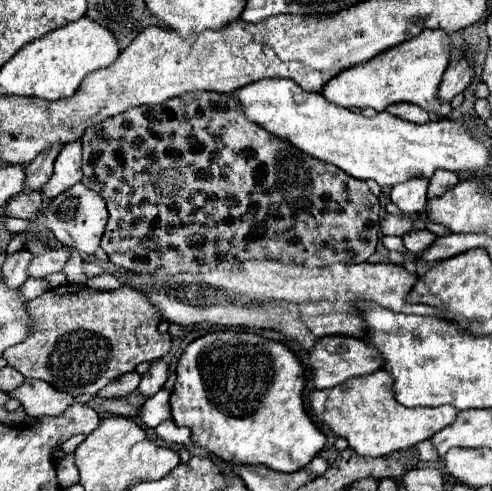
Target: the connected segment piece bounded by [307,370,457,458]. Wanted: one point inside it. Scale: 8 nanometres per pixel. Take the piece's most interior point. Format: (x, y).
(364, 411)

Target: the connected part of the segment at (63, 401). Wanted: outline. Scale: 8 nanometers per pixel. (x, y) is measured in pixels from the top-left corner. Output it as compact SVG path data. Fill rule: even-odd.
M25 380L15 392L9 392L11 398L19 400L25 412L33 418L39 416L61 416L67 406L75 402L73 396L55 390L43 380Z

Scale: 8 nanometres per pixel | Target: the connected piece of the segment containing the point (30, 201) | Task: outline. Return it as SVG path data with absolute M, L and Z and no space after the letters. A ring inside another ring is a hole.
M21 192L7 202L5 214L29 220L39 212L39 208L41 208L41 192L29 192L29 194Z

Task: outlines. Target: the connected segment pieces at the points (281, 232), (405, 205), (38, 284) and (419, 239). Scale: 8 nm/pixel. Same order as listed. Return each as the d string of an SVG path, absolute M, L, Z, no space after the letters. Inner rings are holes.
M187 92L183 96L165 100L157 106L143 106L143 108L129 108L119 116L111 116L91 128L81 138L83 142L83 184L95 190L107 202L109 222L101 240L101 248L107 252L109 260L125 270L153 274L153 272L179 272L195 266L197 272L207 272L211 268L231 268L233 264L246 262L251 258L271 258L279 262L293 262L303 264L307 268L315 266L329 266L333 262L343 264L359 264L367 262L369 256L375 252L379 242L379 200L371 194L369 186L343 170L315 160L291 144L283 142L277 136L271 136L261 126L249 122L237 108L235 100L227 94L219 92Z
M413 176L411 180L393 186L393 204L397 204L403 212L423 212L427 204L427 184L429 180L425 176Z
M27 278L27 282L19 288L19 292L21 292L21 296L25 296L25 300L33 300L47 290L49 290L49 286L45 280L33 280L33 278Z
M411 230L403 236L403 242L407 246L409 252L413 252L415 256L419 256L427 246L431 246L437 240L437 234L429 232L429 230Z

